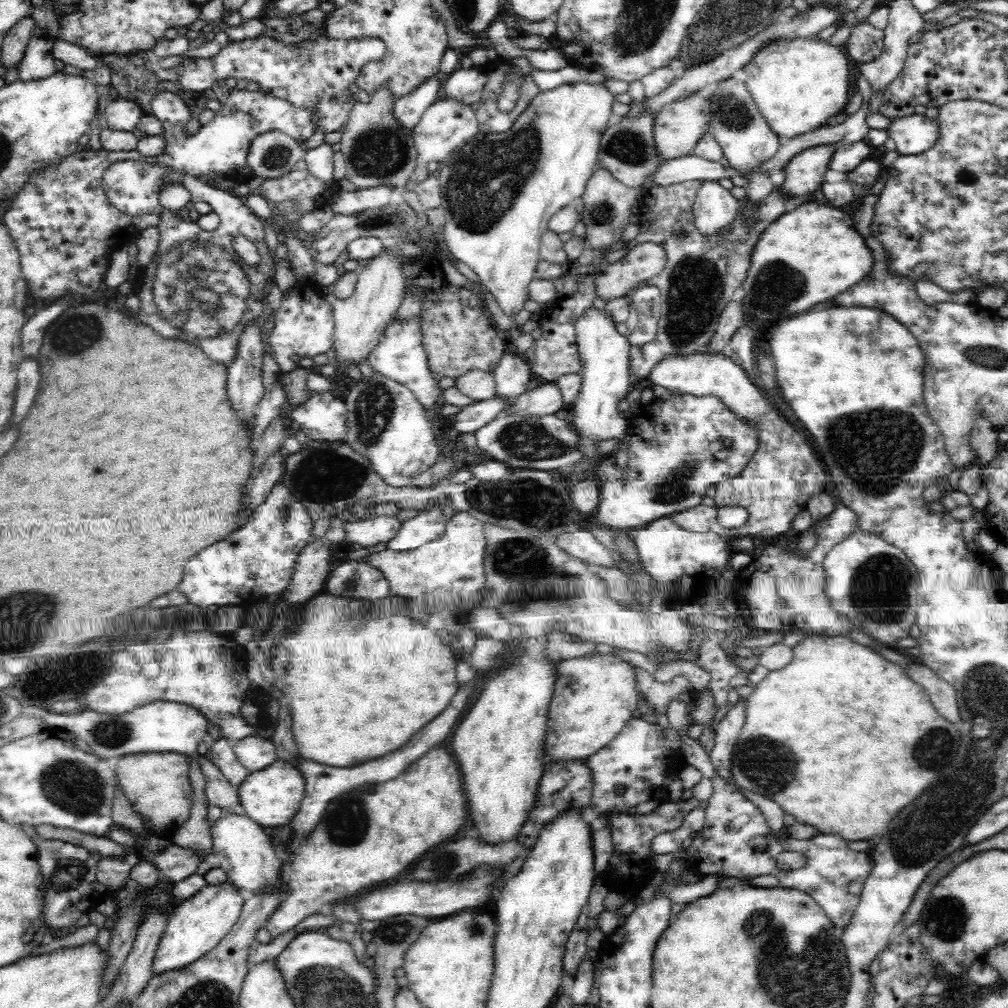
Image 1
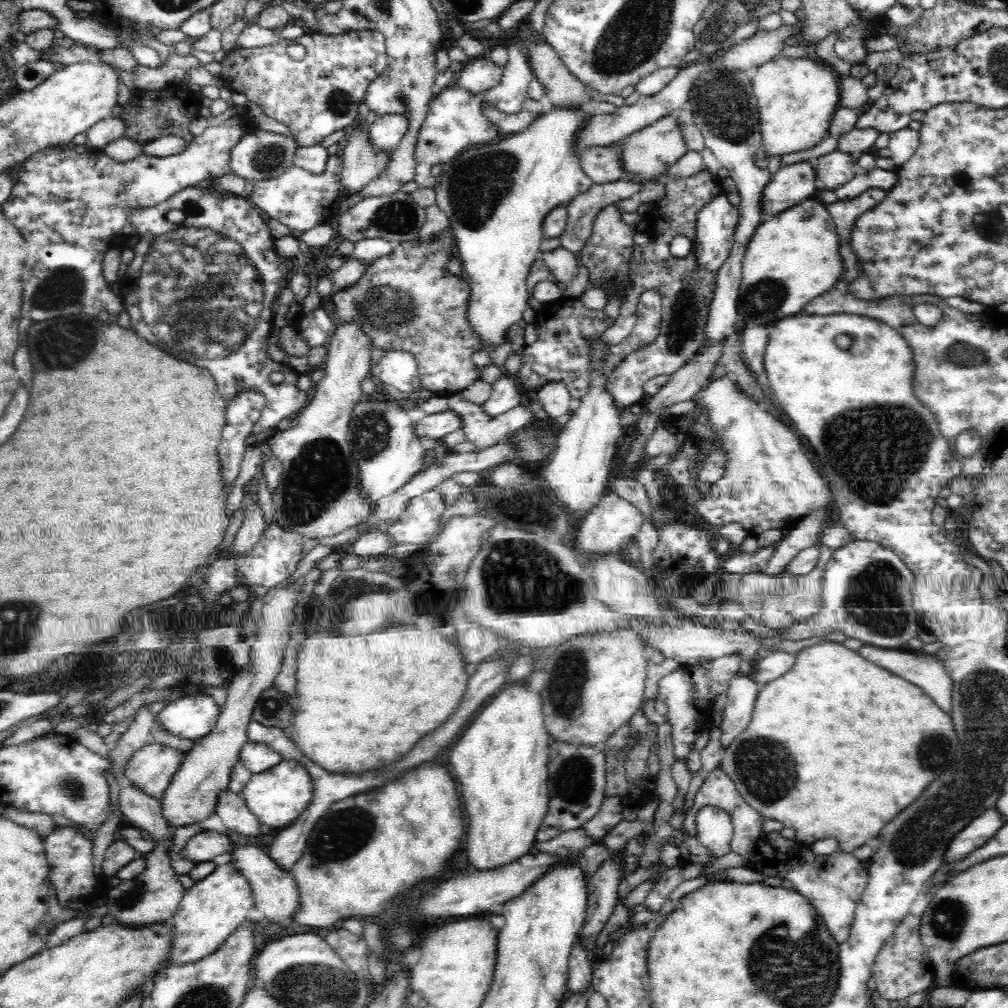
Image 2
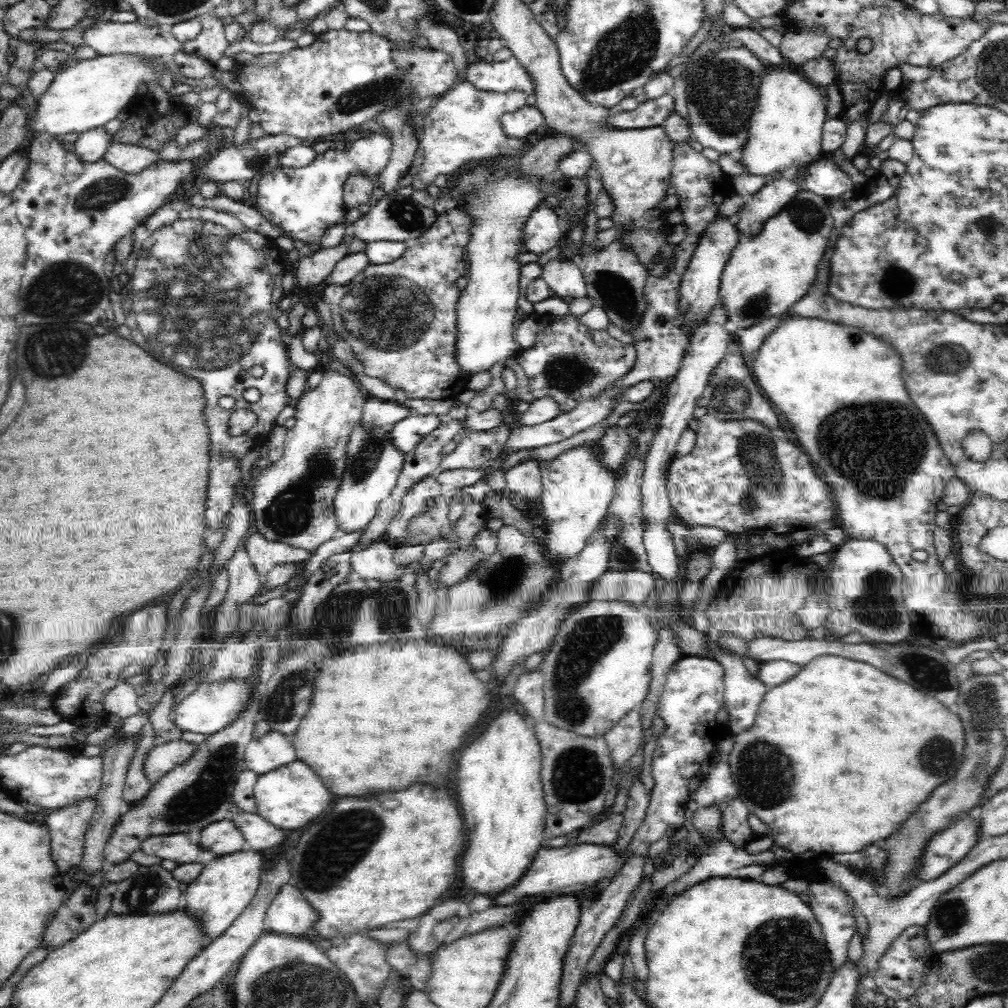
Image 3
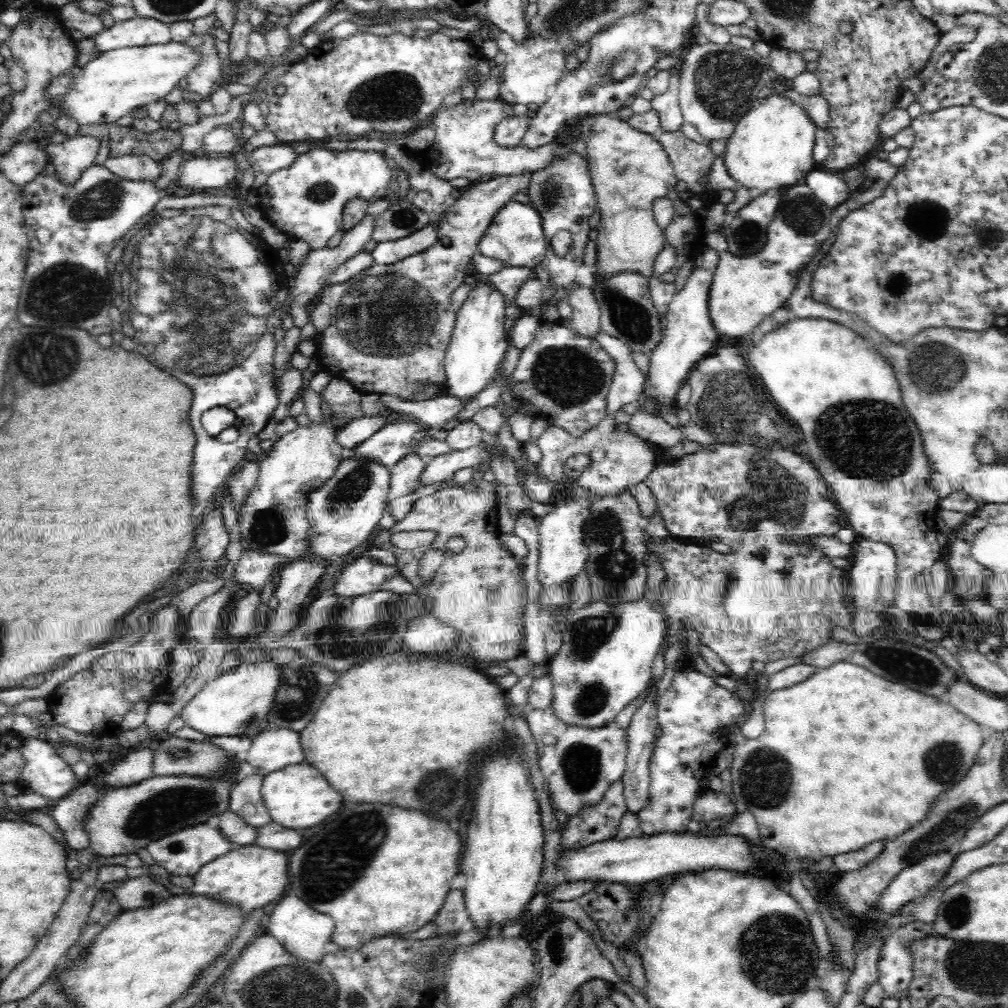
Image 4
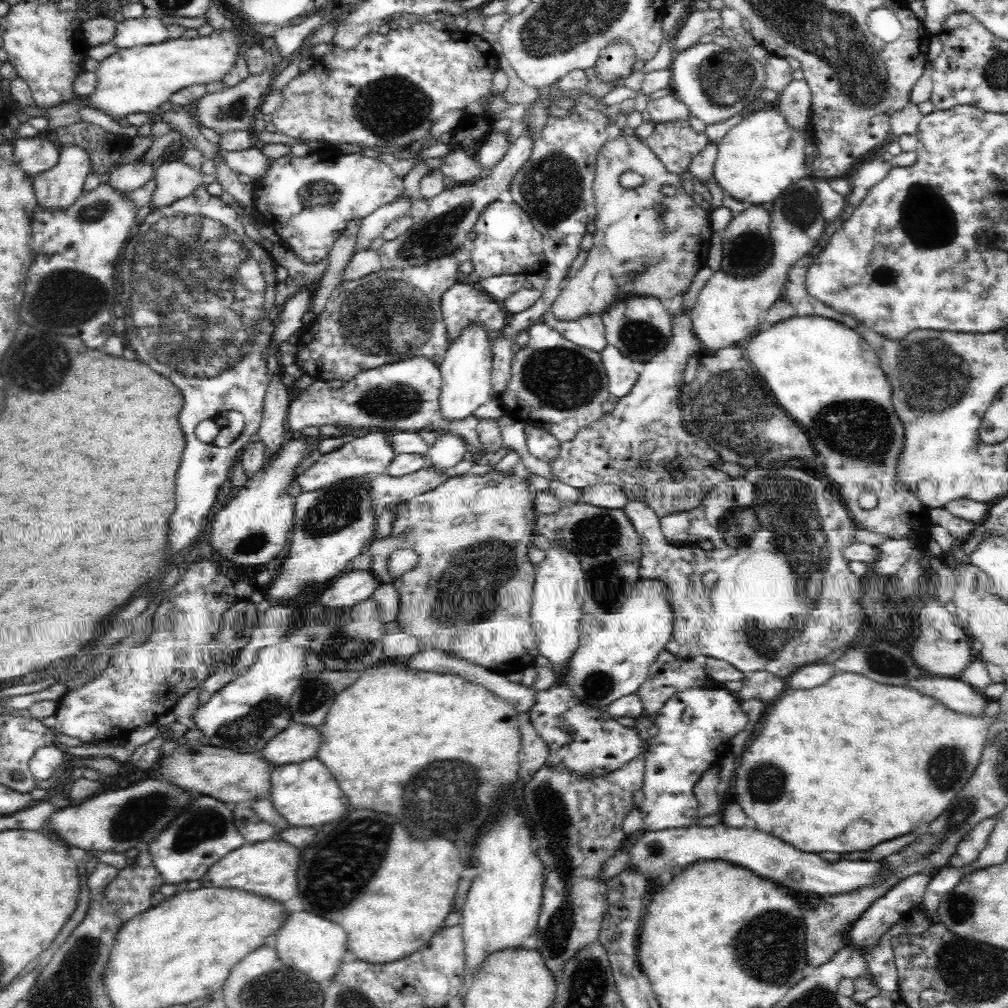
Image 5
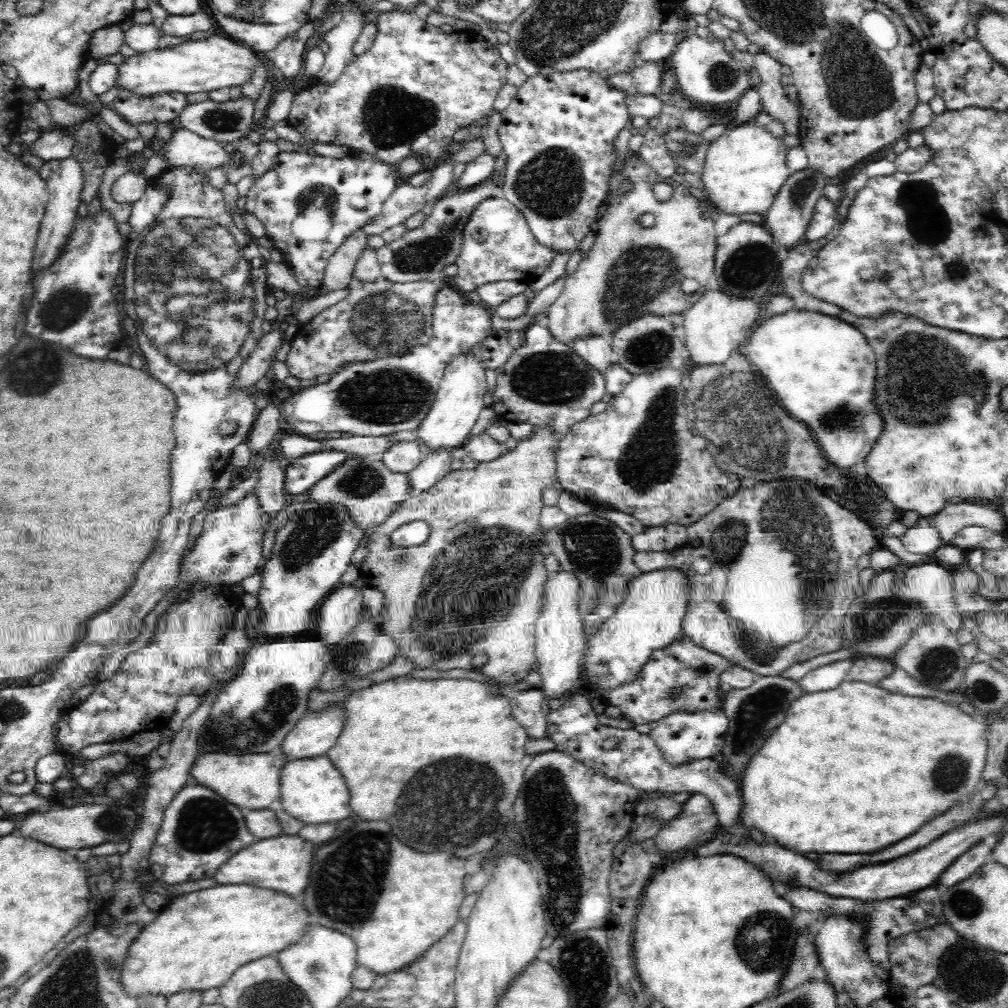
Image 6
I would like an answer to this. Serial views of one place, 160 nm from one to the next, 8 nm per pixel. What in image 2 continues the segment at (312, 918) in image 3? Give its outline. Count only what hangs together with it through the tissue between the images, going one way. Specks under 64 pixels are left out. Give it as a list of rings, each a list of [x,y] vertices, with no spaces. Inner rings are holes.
[[[231,830],[227,834],[232,843],[231,861],[228,863],[232,863],[234,869],[238,869],[248,879],[254,905],[266,918],[264,921],[266,928],[269,929],[275,924],[280,924],[282,920],[293,918],[296,910],[300,908],[300,895],[293,875],[273,862],[263,844],[259,843],[258,846],[258,840],[248,840],[248,836],[241,836],[239,832],[231,832]]]

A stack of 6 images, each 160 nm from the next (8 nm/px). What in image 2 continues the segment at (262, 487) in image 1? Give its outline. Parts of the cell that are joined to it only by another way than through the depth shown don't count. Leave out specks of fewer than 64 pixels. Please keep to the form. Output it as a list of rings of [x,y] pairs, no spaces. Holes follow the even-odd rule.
[[[257,502],[243,512],[243,524],[236,532],[230,547],[230,553],[237,554],[237,556],[242,556],[248,550],[252,550],[252,546],[256,546],[256,542],[262,538],[265,528],[263,512]]]

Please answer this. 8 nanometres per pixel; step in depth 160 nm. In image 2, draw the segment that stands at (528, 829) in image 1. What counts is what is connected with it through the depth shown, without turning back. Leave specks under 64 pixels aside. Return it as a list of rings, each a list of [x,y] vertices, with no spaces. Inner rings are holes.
[[[552,742],[547,764],[547,787],[549,805],[536,832],[536,841],[548,842],[562,832],[582,827],[588,822],[604,801],[606,788],[606,755],[602,746],[587,746],[586,744],[563,744]]]

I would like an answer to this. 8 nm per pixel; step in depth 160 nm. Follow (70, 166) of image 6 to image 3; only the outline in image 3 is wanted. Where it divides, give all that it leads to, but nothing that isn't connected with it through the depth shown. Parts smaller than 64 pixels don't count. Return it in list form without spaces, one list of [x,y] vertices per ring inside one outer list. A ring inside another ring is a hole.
[[[99,127],[83,132],[74,142],[74,154],[82,163],[92,163],[103,159],[114,138],[106,128]]]

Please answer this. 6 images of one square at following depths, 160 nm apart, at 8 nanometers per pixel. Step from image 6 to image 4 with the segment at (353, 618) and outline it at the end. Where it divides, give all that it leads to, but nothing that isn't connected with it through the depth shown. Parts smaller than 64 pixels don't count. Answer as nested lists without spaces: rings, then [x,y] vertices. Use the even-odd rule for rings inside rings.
[[[362,555],[341,570],[332,592],[348,598],[378,590],[411,597],[415,588],[400,574],[396,565],[382,565],[372,557]]]

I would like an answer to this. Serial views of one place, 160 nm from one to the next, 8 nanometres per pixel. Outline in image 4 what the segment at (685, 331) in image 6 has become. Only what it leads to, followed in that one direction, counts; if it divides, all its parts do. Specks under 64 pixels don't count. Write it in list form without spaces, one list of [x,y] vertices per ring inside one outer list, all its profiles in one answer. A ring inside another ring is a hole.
[[[803,181],[782,191],[780,204],[768,225],[766,244],[750,256],[734,256],[727,249],[725,236],[718,232],[705,233],[707,248],[718,253],[718,266],[709,286],[708,314],[719,337],[744,336],[775,310],[785,307],[800,270],[811,262],[814,253],[832,231],[830,208],[820,203]]]

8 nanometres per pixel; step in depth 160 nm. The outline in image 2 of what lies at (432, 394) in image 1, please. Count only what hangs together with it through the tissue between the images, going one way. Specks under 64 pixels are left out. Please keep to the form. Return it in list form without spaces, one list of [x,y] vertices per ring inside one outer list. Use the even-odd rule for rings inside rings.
[[[405,350],[384,352],[381,361],[371,367],[370,374],[377,382],[385,382],[398,392],[411,396],[420,392],[416,359]]]

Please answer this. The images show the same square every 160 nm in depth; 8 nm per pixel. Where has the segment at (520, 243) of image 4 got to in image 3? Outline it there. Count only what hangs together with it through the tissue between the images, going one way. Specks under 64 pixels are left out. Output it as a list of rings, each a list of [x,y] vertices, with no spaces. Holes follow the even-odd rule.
[[[540,207],[532,210],[524,223],[521,240],[521,252],[544,254],[561,240],[563,232],[559,225],[559,216],[554,208]]]

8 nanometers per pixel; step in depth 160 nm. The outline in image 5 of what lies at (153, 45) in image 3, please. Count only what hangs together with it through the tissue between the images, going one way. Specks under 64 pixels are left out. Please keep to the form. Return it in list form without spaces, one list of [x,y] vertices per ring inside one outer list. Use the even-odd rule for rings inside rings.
[[[142,16],[116,23],[116,36],[112,38],[112,43],[119,49],[130,49],[160,44],[168,39],[166,25],[160,19]]]

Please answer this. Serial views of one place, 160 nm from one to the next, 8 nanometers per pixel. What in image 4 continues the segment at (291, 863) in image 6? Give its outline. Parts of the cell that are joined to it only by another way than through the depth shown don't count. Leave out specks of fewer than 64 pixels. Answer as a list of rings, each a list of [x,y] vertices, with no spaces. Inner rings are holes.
[[[237,846],[234,850],[223,854],[204,864],[193,876],[192,893],[206,895],[210,899],[232,903],[248,914],[256,908],[264,908],[271,902],[277,902],[286,894],[288,887],[288,858],[286,854],[270,848],[259,846]]]

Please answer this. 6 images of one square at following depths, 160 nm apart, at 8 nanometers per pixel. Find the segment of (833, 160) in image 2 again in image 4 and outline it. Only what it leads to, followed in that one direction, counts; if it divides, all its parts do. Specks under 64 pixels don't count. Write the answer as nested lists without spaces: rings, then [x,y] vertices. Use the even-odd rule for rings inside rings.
[[[817,167],[806,174],[804,182],[812,190],[815,198],[828,208],[836,208],[846,202],[851,195],[843,173],[824,171]]]

